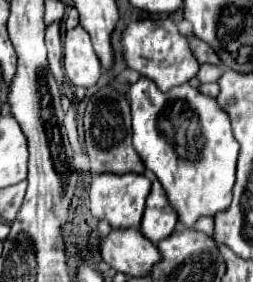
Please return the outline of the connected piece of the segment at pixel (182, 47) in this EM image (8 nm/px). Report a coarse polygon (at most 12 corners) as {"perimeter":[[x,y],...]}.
{"perimeter":[[172,19],[132,21],[124,59],[160,91],[200,65]]}

